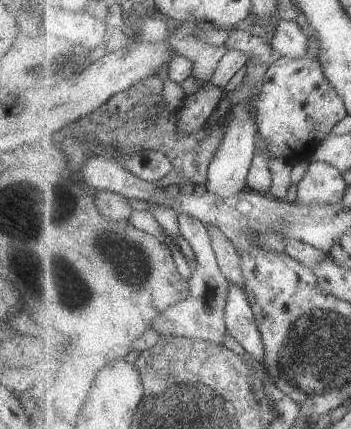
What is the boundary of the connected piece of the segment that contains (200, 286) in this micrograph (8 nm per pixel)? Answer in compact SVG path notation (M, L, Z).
M189 214L179 215L181 234L183 238L194 248L198 256L198 270L194 272L194 278L190 280L192 292L188 298L166 309L152 322L152 328L161 336L181 336L182 338L195 338L196 340L212 342L218 346L224 346L224 336L228 335L226 324L226 300L228 300L228 288L230 283L227 276L222 272L220 264L208 232L208 226L198 218Z

